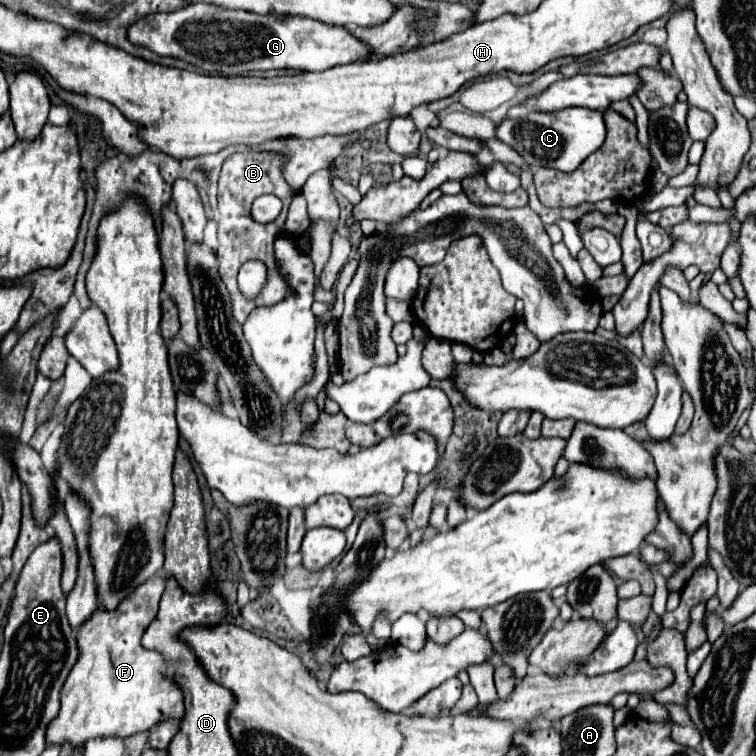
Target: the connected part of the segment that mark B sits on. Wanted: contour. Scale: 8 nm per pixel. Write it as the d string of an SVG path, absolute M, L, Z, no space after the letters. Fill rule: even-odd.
M248 151L248 153L230 155L222 165L222 173L220 173L220 181L218 181L218 249L216 249L216 257L220 263L220 279L228 287L228 293L232 299L232 315L234 315L236 323L240 323L240 325L246 323L246 317L250 315L250 311L254 307L258 307L258 305L270 307L270 305L284 301L286 295L290 295L290 287L288 287L286 279L282 277L282 273L278 269L278 261L274 257L274 241L280 237L280 233L284 233L288 207L294 197L294 189L282 177L282 171L286 167L286 159L288 157L282 153L252 153L252 151ZM264 193L276 195L284 207L282 207L282 213L274 221L256 223L250 213L252 201ZM248 259L260 259L268 267L268 281L266 281L260 297L254 301L246 301L236 285L238 269Z

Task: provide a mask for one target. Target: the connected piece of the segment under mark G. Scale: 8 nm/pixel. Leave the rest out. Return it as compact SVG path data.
M192 3L182 7L174 13L158 13L140 19L130 27L130 39L150 47L158 55L172 55L176 59L188 61L208 73L222 73L222 75L242 75L246 71L266 71L266 69L298 69L298 71L322 71L334 65L346 65L364 61L366 57L372 59L370 47L354 35L346 27L328 25L322 21L314 21L308 17L292 17L292 15L258 15L252 11L240 9L220 9L218 5L208 3Z

